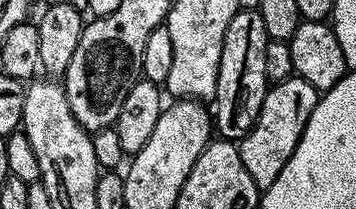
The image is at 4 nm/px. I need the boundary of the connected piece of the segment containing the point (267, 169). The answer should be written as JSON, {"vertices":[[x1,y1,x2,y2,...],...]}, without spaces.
{"vertices":[[295,76,269,85,254,128,238,142,242,164,246,164,250,180,254,180,261,192,268,190,270,184,278,180,282,168,286,168,286,160,294,156,294,148,298,148,298,140,302,140,302,132,310,120,310,112,314,112,320,96,321,91,316,90,314,84]]}

